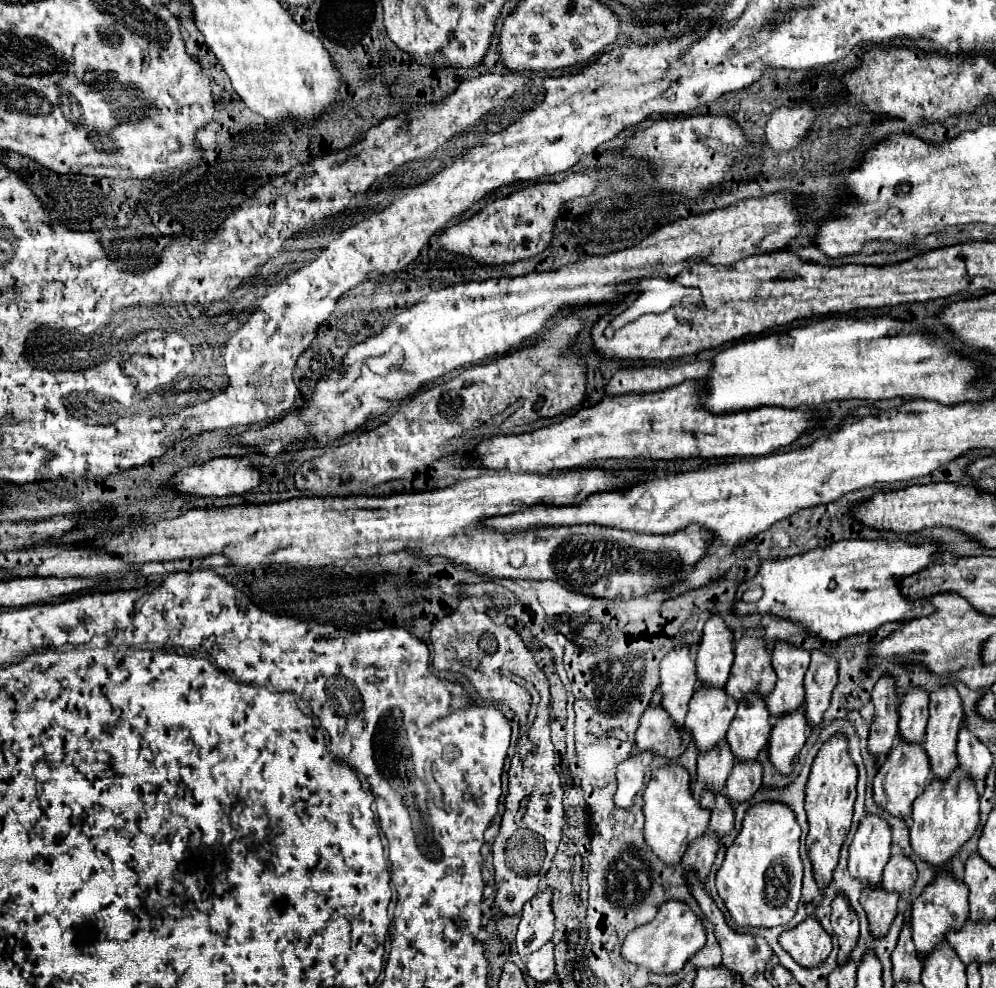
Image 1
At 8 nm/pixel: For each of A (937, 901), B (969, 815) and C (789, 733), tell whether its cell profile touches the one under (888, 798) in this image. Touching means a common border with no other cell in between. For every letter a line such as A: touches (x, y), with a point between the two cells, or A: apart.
A: apart
B: touches (918, 796)
C: apart

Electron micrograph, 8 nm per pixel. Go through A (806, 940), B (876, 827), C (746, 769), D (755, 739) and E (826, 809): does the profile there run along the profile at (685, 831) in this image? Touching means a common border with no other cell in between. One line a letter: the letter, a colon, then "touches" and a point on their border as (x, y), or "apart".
A: apart
B: apart
C: apart
D: apart
E: apart

